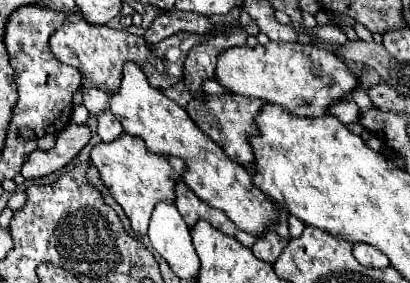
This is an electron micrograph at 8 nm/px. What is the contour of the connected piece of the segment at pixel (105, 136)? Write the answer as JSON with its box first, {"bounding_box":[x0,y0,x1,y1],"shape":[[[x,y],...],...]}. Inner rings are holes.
{"bounding_box":[96,111,122,141],"shape":[[[104,111],[104,113],[100,113],[100,115],[96,115],[96,119],[98,119],[98,135],[100,135],[100,139],[102,141],[114,141],[120,133],[122,133],[122,125],[120,125],[120,121],[110,113],[110,111]]]}

